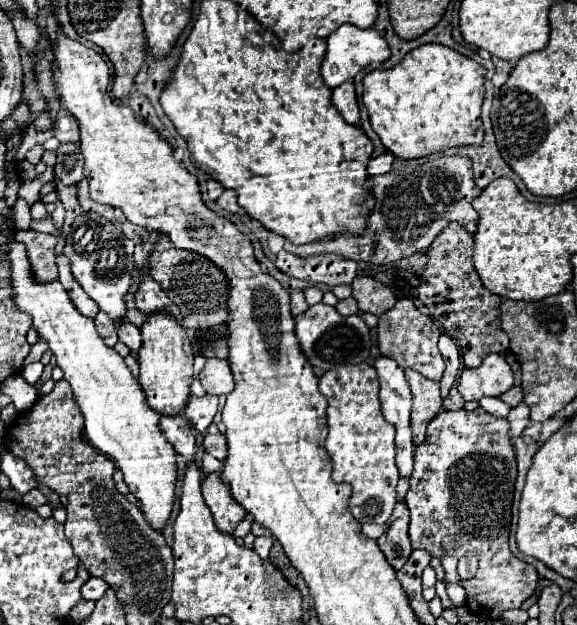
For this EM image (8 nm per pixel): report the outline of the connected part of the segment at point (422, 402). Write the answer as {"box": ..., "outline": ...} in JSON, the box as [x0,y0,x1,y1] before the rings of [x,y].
{"box":[405,368,441,444],"outline":[[[405,368],[405,378],[409,382],[413,394],[413,410],[411,410],[411,430],[413,430],[413,444],[421,444],[425,440],[425,428],[437,412],[441,412],[441,396],[439,396],[439,382],[427,380],[425,376],[417,374],[411,368]]]}

